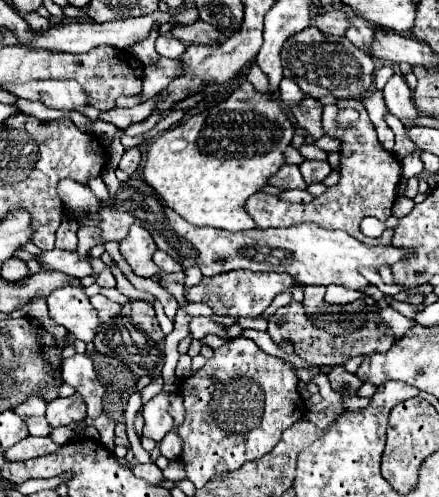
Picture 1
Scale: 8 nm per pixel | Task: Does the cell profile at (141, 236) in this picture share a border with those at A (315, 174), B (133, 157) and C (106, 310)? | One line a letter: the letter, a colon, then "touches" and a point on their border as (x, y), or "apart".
A: apart
B: apart
C: apart

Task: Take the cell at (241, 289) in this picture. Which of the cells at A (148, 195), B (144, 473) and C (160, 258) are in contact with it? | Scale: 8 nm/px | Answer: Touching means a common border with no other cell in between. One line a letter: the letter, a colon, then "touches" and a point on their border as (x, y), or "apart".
A: touches (251, 270)
B: apart
C: apart

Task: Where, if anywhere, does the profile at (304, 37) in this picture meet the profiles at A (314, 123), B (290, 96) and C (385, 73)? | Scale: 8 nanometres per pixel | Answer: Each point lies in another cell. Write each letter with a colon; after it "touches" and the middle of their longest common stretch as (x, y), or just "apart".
A: touches (311, 96)
B: touches (295, 82)
C: touches (373, 76)

